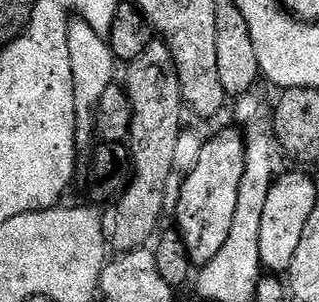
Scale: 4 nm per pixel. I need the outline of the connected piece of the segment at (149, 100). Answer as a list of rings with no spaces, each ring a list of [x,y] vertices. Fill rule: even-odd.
[[[154,38],[139,58],[128,61],[126,68],[129,69],[125,72],[123,87],[133,111],[127,141],[131,179],[124,192],[116,197],[117,209],[113,212],[113,244],[121,254],[144,248],[150,243],[149,239],[154,239],[153,231],[161,220],[161,212],[166,211],[164,190],[174,165],[175,145],[183,131],[183,101],[177,67],[165,41]]]

